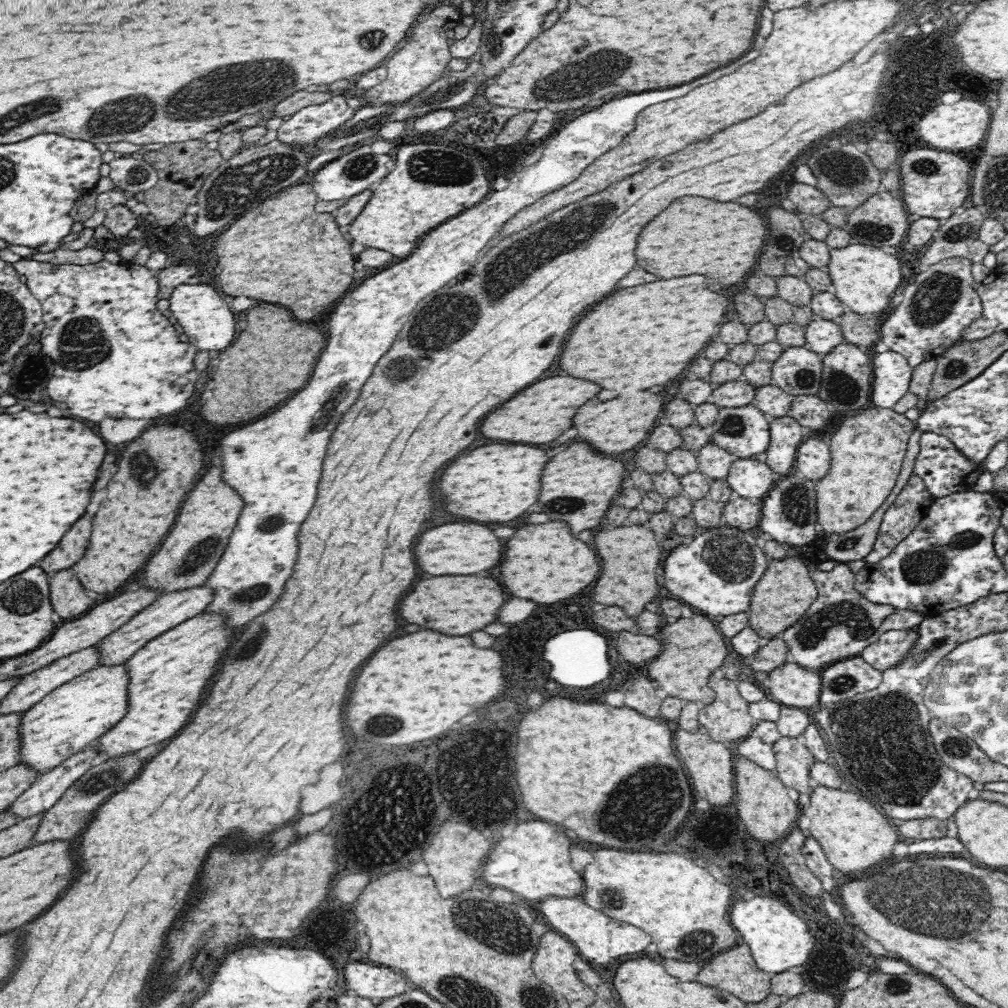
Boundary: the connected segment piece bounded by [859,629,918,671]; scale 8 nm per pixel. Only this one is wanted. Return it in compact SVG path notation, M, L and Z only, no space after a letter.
M888 631L881 633L876 642L868 644L859 654L868 664L878 670L896 666L918 638L916 631Z

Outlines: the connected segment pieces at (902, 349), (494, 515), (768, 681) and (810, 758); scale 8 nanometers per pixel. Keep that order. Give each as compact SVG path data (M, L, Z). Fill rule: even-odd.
M952 257L940 260L921 270L912 284L902 288L901 294L904 299L895 306L892 314L879 326L879 336L881 341L893 352L899 353L907 359L910 367L917 366L926 360L936 359L945 348L953 346L963 338L963 334L968 326L980 316L982 303L976 291L972 288L974 284L973 264L971 260L962 257Z
M492 444L450 462L438 478L438 492L448 514L476 522L510 522L522 516L538 498L542 468L548 456L526 444Z
M784 662L774 670L768 671L768 676L759 685L766 693L772 694L773 700L777 703L803 709L818 706L822 681L819 672L794 662Z
M780 736L772 745L777 777L787 787L811 794L808 776L815 758L803 740L796 736Z

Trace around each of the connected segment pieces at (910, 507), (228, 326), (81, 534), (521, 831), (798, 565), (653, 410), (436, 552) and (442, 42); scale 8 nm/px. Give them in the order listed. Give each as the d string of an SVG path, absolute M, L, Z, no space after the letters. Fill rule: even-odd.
M920 476L908 478L892 506L884 512L878 536L870 554L863 558L864 562L874 564L888 556L918 526L934 499Z
M178 284L170 294L169 309L172 312L171 320L180 335L198 350L224 350L236 336L236 318L232 310L228 308L226 300L208 284Z
M84 514L76 524L72 524L72 528L66 532L66 536L62 536L56 550L50 552L42 560L40 566L46 572L58 572L58 570L74 566L82 558L82 554L88 546L90 532L92 532L92 516Z
M524 822L514 828L514 832L492 846L480 868L482 876L494 884L510 890L519 898L544 901L550 896L580 897L584 892L581 873L576 872L570 863L570 838L556 830L548 822Z
M786 556L784 560L768 560L768 568L756 582L748 610L749 626L765 639L774 638L778 632L792 626L811 608L818 591L806 563L797 556Z
M636 392L634 398L618 396L612 400L602 402L598 396L588 400L588 404L582 404L582 408L574 416L574 428L578 436L592 444L596 450L604 452L602 455L613 456L621 452L626 452L638 446L642 440L646 440L648 432L658 423L657 420L664 406L664 396L660 398L658 394L646 394L646 392Z
M444 524L420 534L414 548L416 564L422 572L430 576L444 574L478 574L502 560L502 542L492 534L490 528L482 524Z
M443 4L439 8L435 8L434 12L428 14L426 20L420 20L414 28L410 38L406 40L406 44L396 51L395 54L386 62L387 74L386 78L364 92L364 100L366 104L374 107L380 105L401 105L411 98L418 96L431 82L437 81L446 73L446 66L452 57L449 51L451 43L446 36L446 31L450 28L458 26L463 17L459 7L454 4Z

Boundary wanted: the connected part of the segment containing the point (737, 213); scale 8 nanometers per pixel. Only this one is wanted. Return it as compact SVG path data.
M688 196L672 202L644 226L636 244L636 264L664 280L702 274L720 280L720 286L729 286L756 264L766 232L764 218L746 206Z

